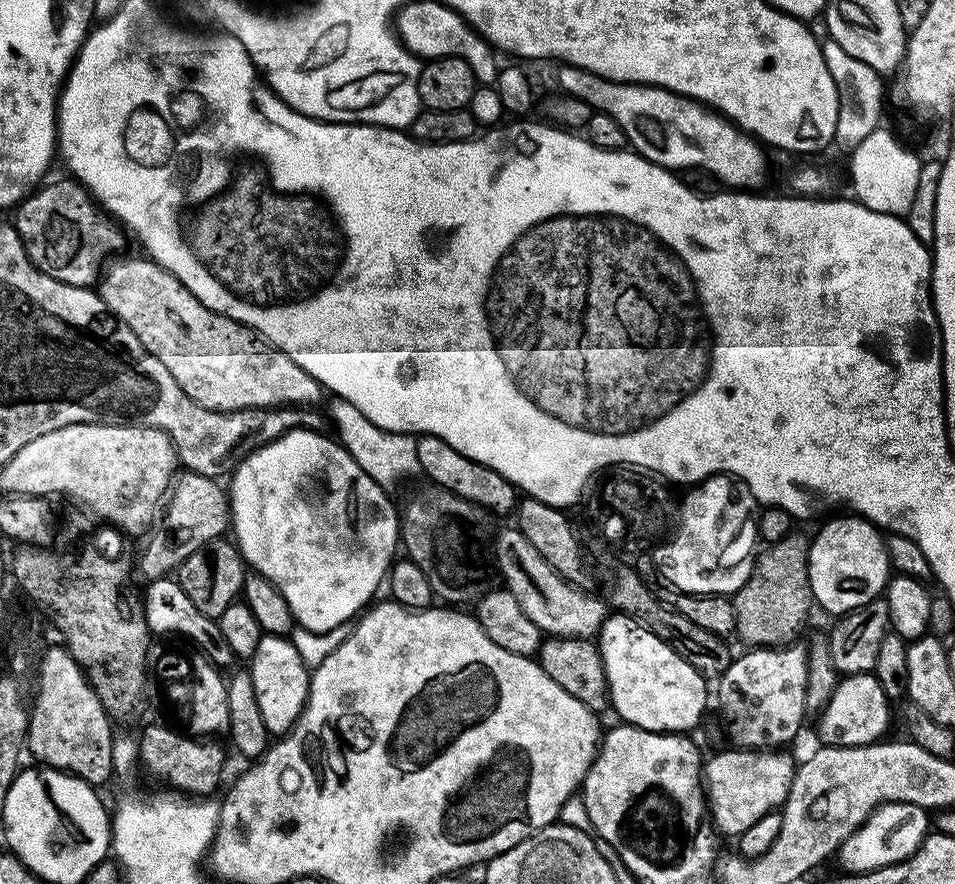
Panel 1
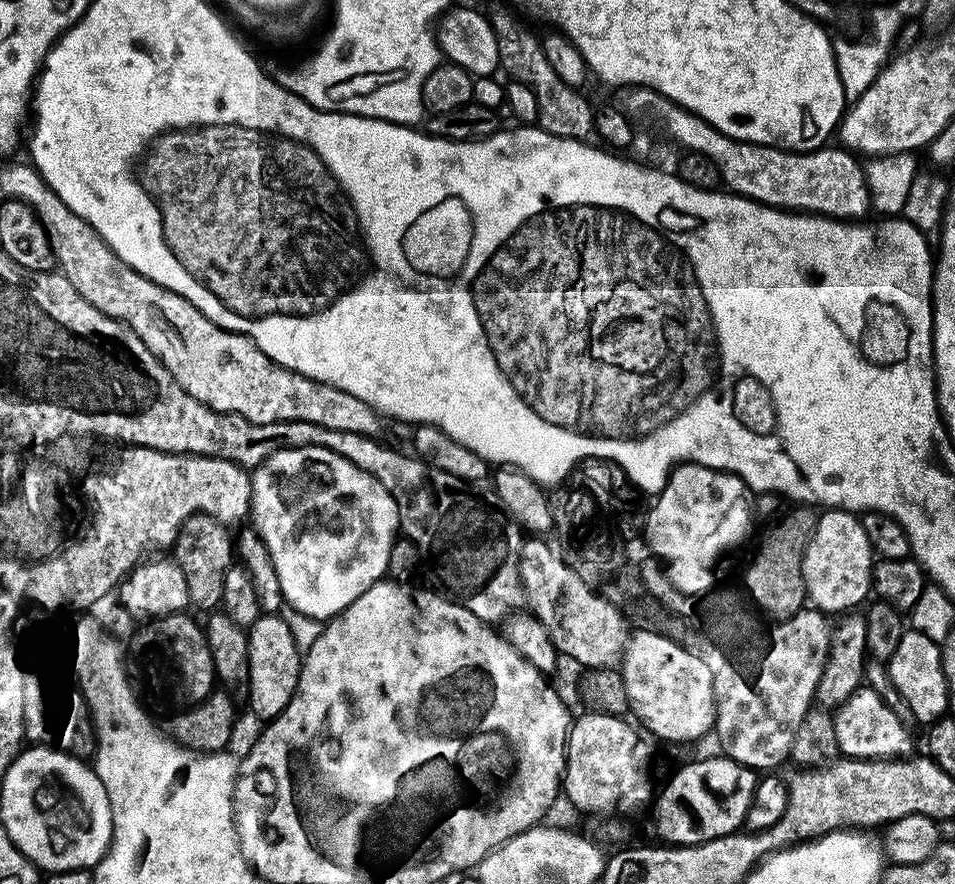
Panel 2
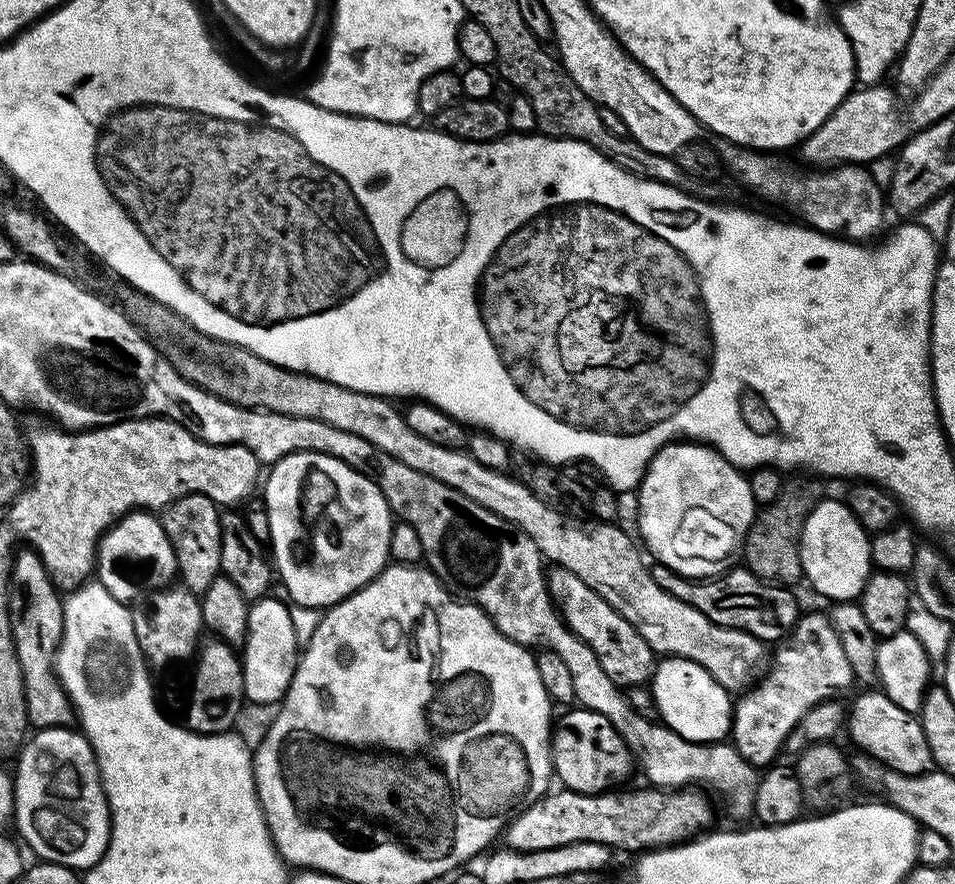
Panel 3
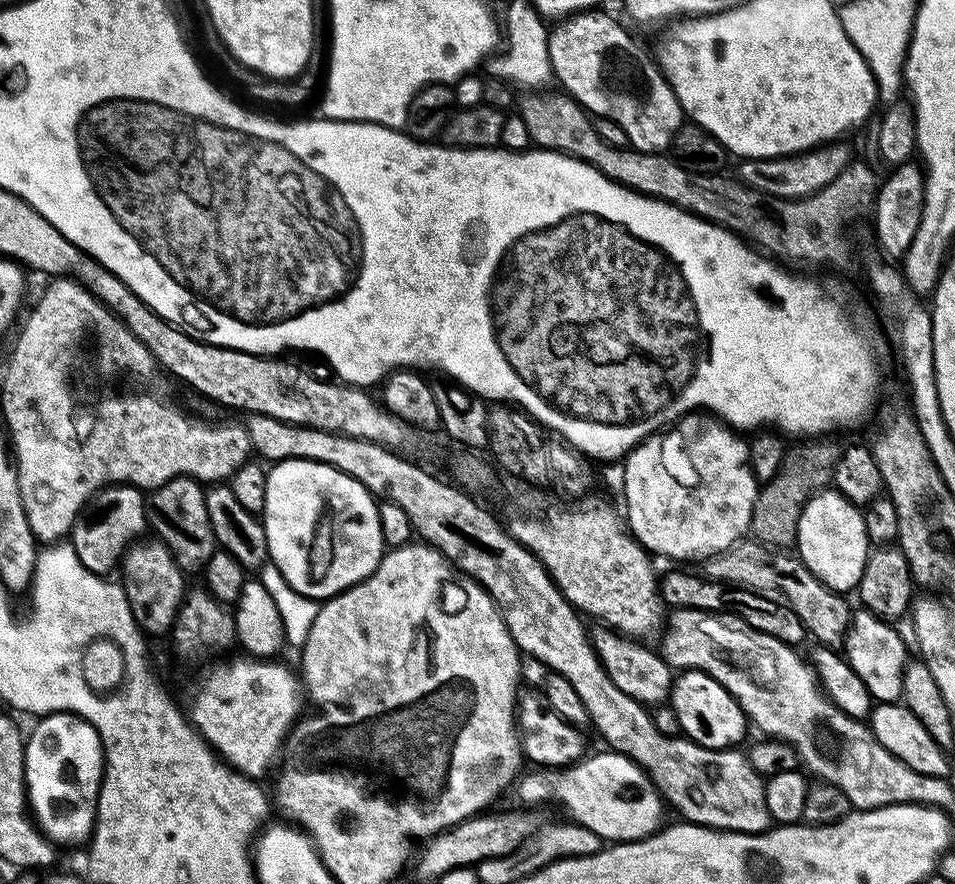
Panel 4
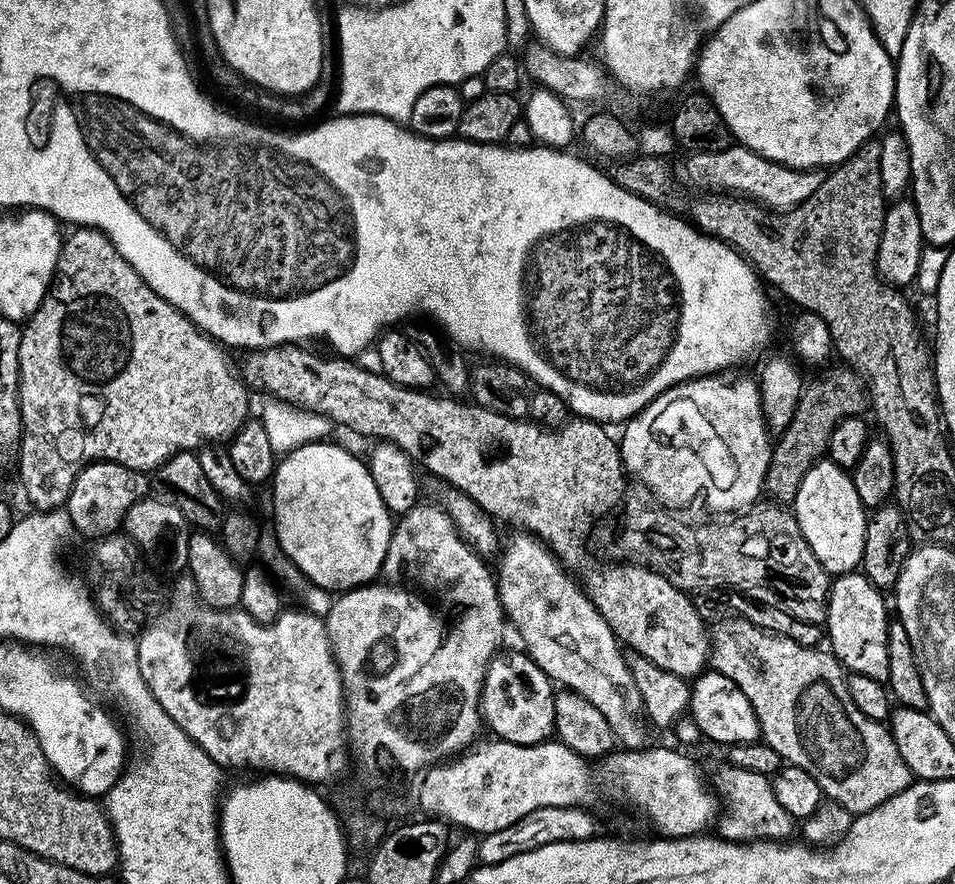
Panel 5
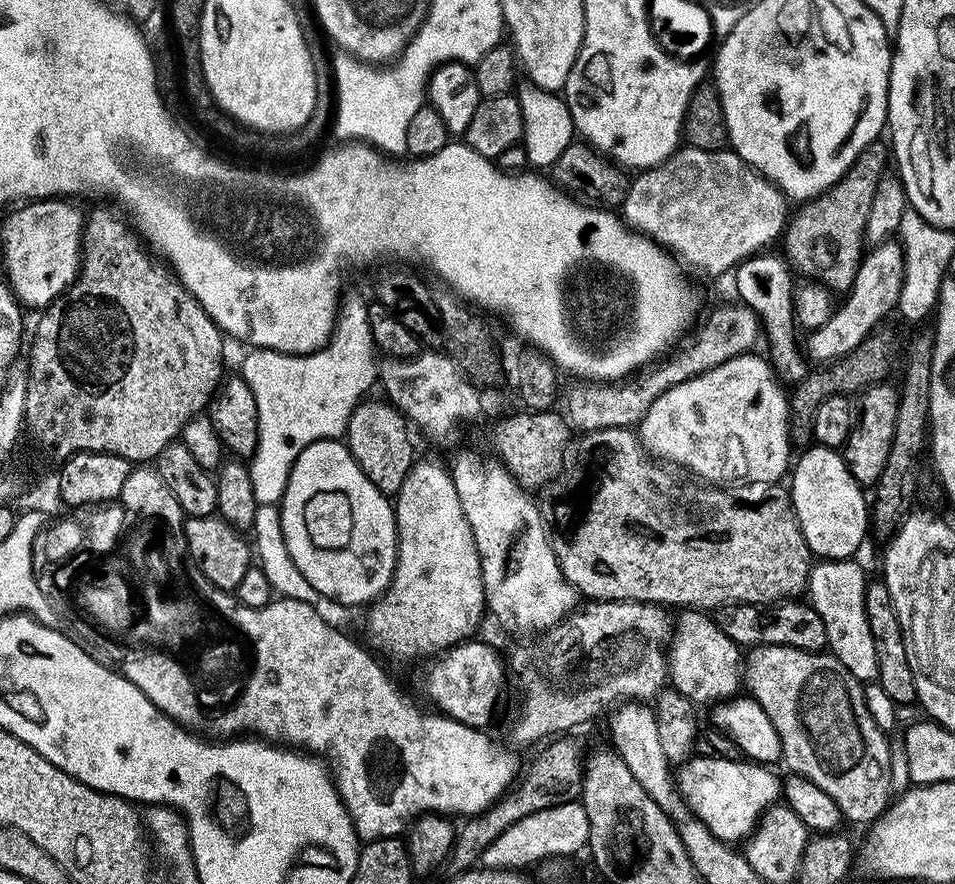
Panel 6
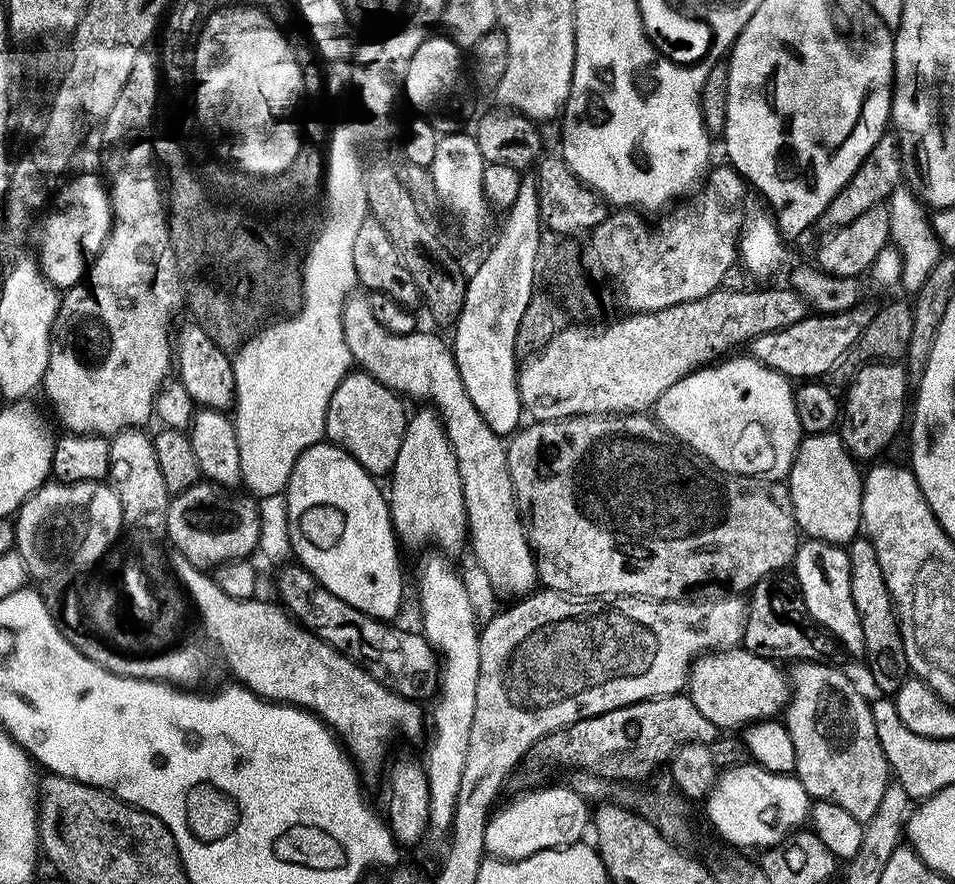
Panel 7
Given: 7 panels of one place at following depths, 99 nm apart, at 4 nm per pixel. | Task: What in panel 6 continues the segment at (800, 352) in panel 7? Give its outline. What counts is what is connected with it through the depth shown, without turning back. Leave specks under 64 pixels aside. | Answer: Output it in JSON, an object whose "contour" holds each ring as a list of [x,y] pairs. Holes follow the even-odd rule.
{"contour":[[[895,239],[869,247],[865,251],[856,277],[844,299],[844,305],[837,307],[818,327],[807,333],[806,356],[812,362],[840,360],[858,347],[866,337],[881,327],[888,315],[897,311],[899,294],[902,291],[904,252],[901,243]]]}

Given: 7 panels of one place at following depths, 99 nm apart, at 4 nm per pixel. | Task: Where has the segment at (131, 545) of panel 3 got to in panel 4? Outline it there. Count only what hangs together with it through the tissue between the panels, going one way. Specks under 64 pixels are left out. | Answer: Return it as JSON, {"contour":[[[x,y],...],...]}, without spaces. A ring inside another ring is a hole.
{"contour":[[[110,484],[100,489],[88,501],[86,511],[70,533],[70,543],[75,548],[82,566],[97,574],[107,573],[107,568],[112,568],[115,564],[117,567],[118,561],[130,545],[143,537],[140,535],[144,532],[144,519],[148,514],[150,515],[146,507],[146,496],[141,489],[133,488],[130,484]]]}

